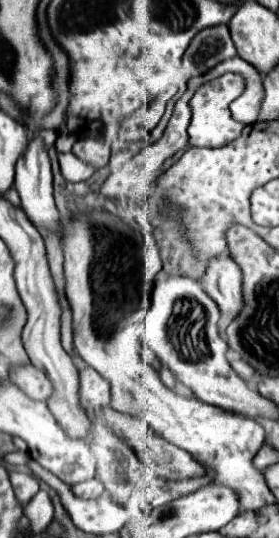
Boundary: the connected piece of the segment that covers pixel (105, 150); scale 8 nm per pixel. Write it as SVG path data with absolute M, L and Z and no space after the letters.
M90 137L78 139L78 141L74 143L74 147L72 147L72 153L74 153L78 159L82 159L84 163L92 165L94 169L104 167L104 165L108 163L108 159L110 159L110 147L108 147L106 143L102 143L102 141L90 139Z

